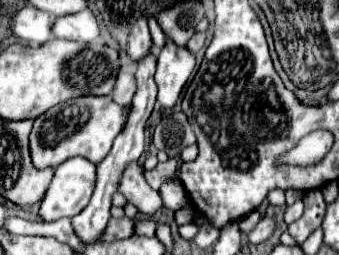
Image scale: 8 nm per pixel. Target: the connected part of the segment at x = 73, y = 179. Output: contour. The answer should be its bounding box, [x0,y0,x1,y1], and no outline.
[38,156,96,222]

